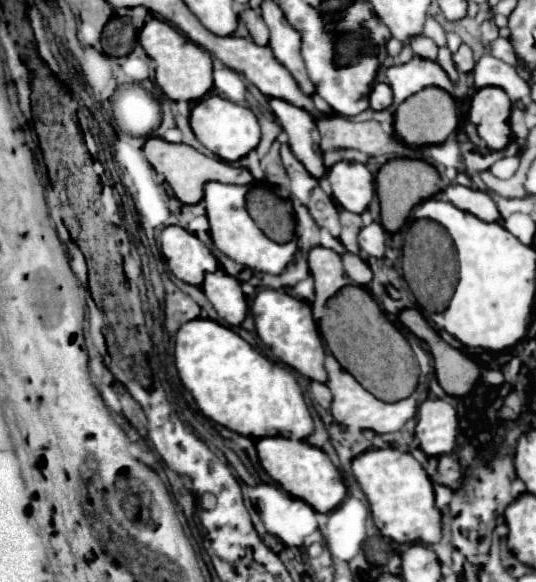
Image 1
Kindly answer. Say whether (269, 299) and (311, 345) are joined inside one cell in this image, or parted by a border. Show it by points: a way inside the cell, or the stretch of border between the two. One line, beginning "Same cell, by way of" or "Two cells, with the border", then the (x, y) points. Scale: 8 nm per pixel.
Same cell, by way of (306, 339)

